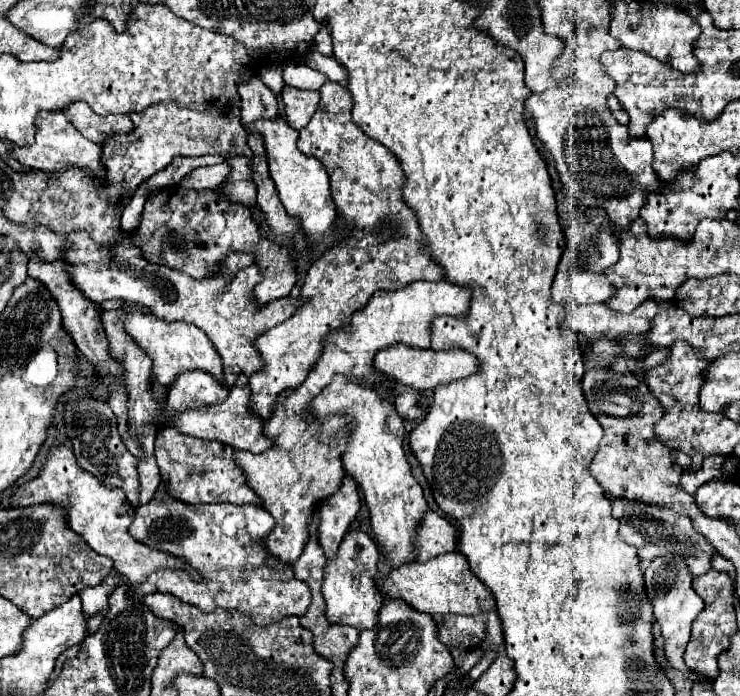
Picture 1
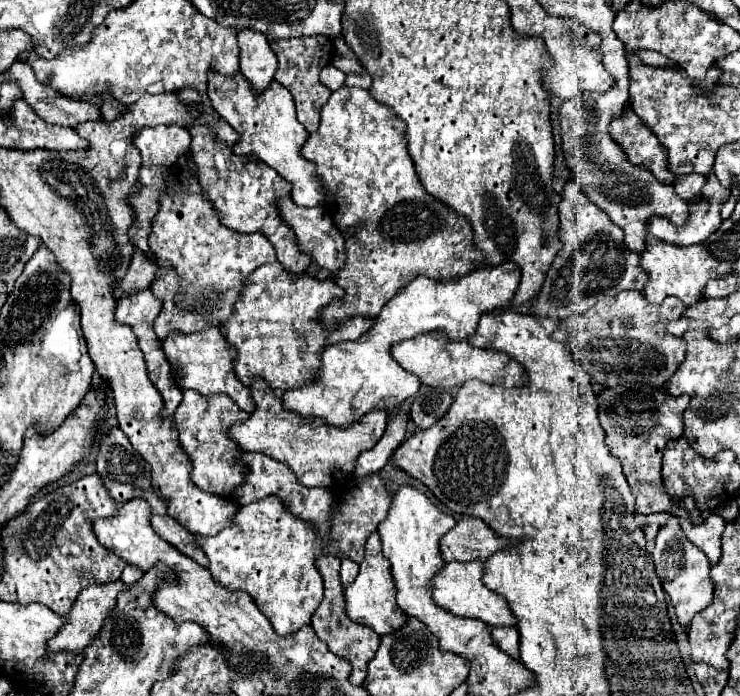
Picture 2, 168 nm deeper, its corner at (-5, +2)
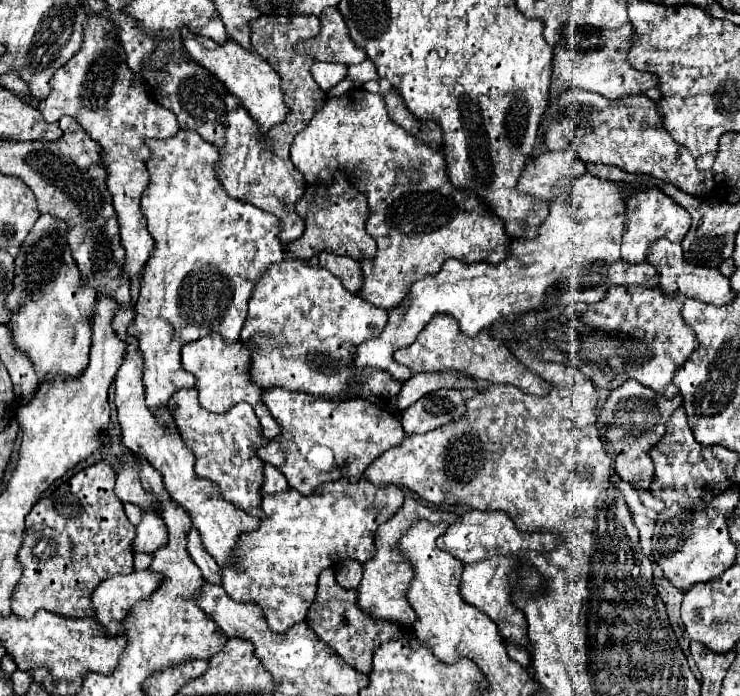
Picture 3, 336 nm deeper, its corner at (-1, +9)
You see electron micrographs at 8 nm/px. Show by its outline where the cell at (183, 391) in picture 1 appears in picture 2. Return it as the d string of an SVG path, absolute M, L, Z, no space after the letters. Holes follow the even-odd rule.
M184 390L184 398L174 412L174 422L180 432L180 446L192 460L192 482L200 490L214 496L232 496L234 490L238 490L246 482L244 466L236 462L240 448L234 440L228 438L230 426L240 424L242 420L246 420L246 416L248 414L240 412L226 394L202 396L200 392Z

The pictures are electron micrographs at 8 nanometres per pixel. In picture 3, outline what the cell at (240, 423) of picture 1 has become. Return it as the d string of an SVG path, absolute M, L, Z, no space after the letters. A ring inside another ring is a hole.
M268 387L262 393L262 401L282 431L256 453L262 461L274 463L274 467L286 475L290 487L300 493L314 493L318 485L332 479L344 477L356 481L364 475L374 457L400 445L406 437L400 421L388 411L380 411L368 399L338 401L338 405L334 405L334 401L326 401L324 397Z

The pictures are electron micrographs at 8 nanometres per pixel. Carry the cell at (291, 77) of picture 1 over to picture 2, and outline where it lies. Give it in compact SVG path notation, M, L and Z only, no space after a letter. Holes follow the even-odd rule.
M328 64L326 68L320 70L320 82L322 82L326 88L330 88L332 92L338 90L338 88L342 88L342 86L344 86L344 80L346 80L346 74L340 72L340 70L338 70L336 66L332 66L332 64Z

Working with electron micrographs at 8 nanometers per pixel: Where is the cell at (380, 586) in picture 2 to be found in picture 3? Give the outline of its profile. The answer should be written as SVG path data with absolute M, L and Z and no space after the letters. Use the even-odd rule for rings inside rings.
M408 497L404 501L404 505L398 509L398 513L382 523L376 531L376 553L372 555L372 559L368 559L364 565L362 565L362 581L356 589L358 593L358 599L356 599L356 605L364 611L364 613L370 613L370 617L374 619L380 619L380 621L392 621L392 623L398 623L398 625L406 625L410 627L416 617L414 617L414 609L410 607L410 603L406 601L406 589L410 585L410 565L406 565L406 561L402 561L402 557L398 557L398 553L394 553L392 545L394 541L398 541L398 537L402 533L406 533L406 529L418 521L418 517L422 519L428 519L428 521L442 521L442 523L454 523L458 519L458 515L454 513L444 513L444 511L434 511L434 509L428 509L424 505L420 505L416 499Z

